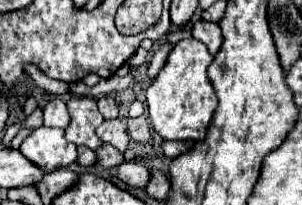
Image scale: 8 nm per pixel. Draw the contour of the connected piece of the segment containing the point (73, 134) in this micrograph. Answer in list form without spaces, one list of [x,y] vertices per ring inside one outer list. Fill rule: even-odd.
[[[77,96],[67,102],[71,124],[65,128],[65,138],[77,146],[87,146],[97,150],[103,142],[97,138],[95,128],[103,122],[103,116],[97,110],[95,98]]]

